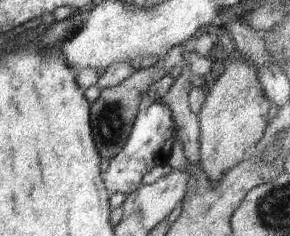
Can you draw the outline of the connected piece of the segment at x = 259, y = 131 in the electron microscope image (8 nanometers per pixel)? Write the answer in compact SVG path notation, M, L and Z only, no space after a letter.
M240 57L232 59L224 69L224 73L215 80L207 93L198 115L201 127L200 165L212 184L219 182L227 171L243 162L263 138L268 110L274 105L264 93L256 66Z

